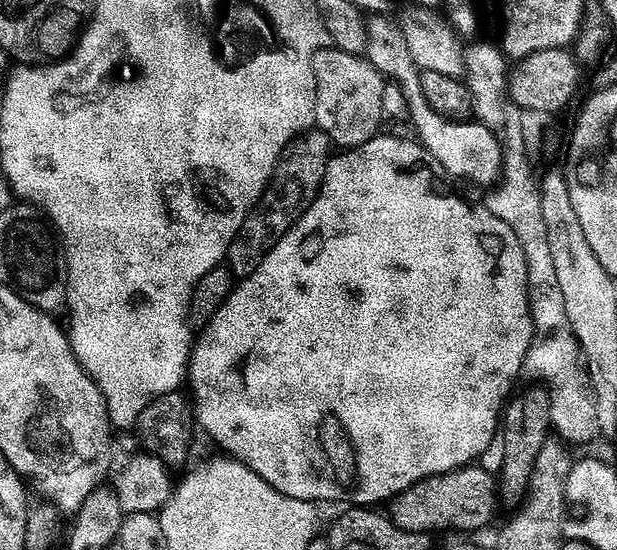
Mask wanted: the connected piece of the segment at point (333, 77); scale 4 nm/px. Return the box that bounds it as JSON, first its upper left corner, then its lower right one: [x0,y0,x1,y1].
[312,47,386,149]

